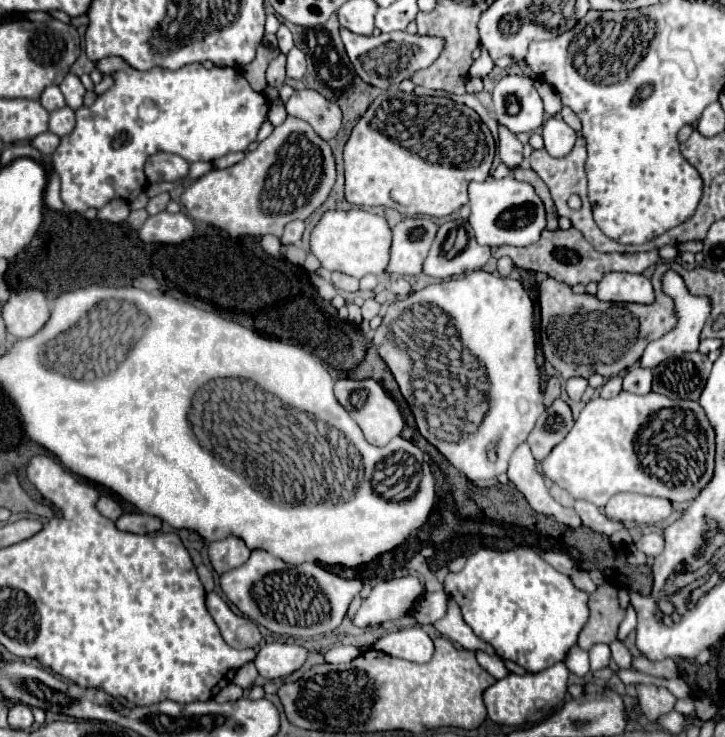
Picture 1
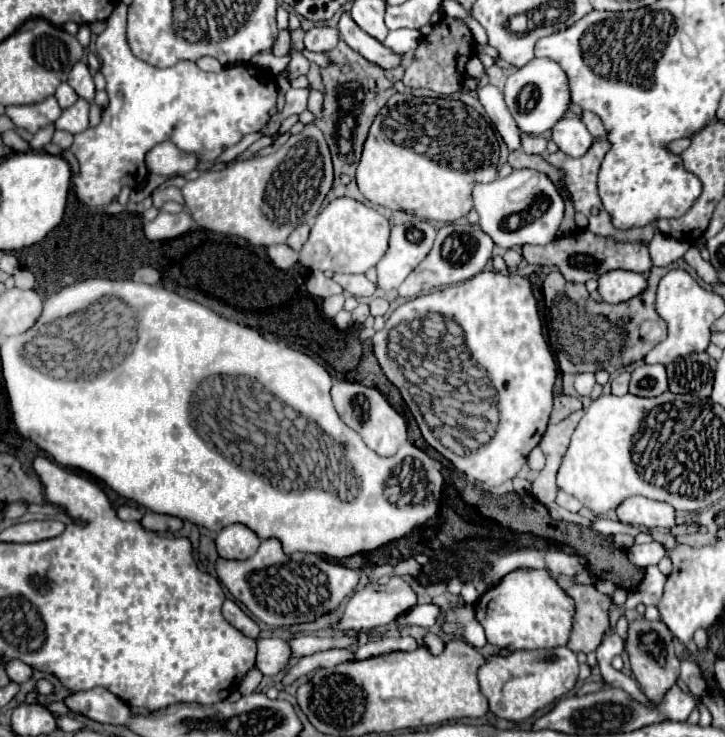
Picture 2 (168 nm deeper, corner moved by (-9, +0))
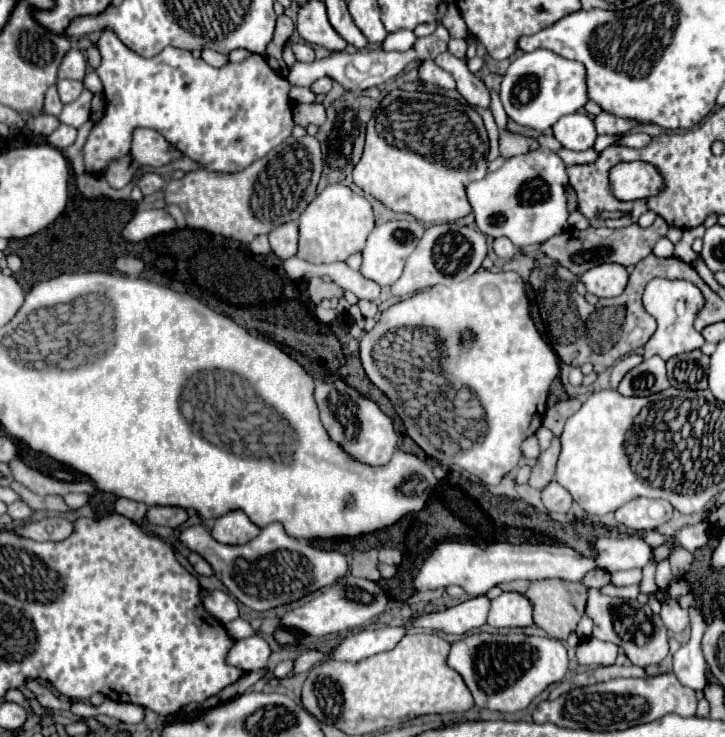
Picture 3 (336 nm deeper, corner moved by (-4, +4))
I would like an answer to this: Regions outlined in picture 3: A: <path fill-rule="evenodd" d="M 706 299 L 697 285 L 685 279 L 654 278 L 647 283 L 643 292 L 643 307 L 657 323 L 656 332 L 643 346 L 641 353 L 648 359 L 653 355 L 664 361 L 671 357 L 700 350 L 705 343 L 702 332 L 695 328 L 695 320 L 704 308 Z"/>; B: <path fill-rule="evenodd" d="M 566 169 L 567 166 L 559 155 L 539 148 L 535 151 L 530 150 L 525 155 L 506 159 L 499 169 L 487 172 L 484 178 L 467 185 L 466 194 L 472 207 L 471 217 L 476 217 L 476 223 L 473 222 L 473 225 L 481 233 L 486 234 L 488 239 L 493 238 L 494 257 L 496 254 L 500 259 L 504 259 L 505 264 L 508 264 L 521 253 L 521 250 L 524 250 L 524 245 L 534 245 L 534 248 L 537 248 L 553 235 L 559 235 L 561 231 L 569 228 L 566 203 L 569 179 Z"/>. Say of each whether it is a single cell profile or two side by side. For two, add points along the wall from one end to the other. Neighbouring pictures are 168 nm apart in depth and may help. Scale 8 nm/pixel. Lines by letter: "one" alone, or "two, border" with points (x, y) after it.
A: one
B: two, border (493, 240), (503, 236), (521, 249)

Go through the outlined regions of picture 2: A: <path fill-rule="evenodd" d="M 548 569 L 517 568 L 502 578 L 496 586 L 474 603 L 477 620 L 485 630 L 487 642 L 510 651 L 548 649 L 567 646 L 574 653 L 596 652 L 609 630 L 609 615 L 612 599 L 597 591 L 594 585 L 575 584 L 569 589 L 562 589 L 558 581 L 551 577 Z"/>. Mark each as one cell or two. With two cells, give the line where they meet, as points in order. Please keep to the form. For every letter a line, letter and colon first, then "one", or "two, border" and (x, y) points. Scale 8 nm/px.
A: two, border (565, 590), (564, 592), (573, 601), (572, 623), (566, 642), (567, 645)

